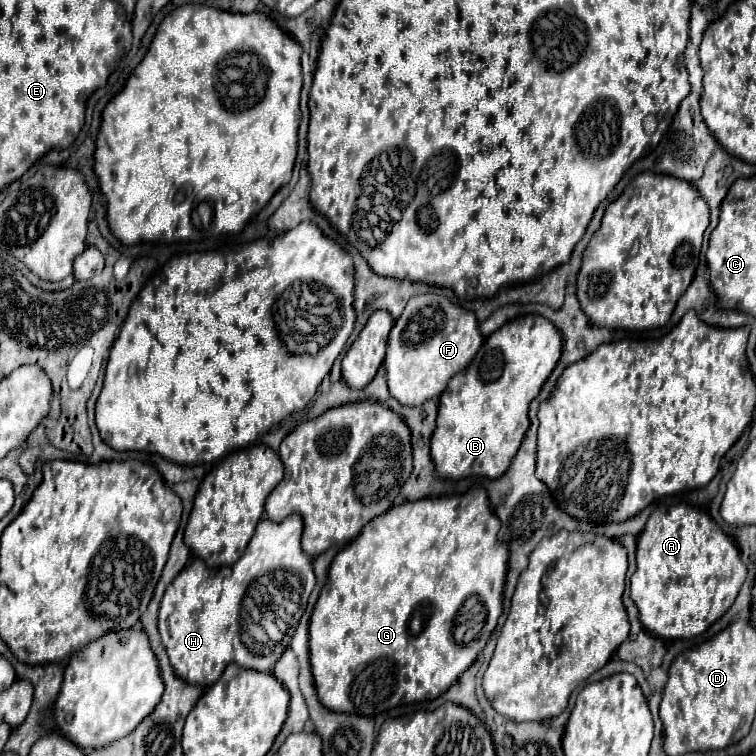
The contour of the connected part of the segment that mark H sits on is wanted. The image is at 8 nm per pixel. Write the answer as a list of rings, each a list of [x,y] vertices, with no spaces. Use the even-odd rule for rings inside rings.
[[[297,514],[283,522],[261,520],[247,550],[233,566],[215,570],[193,560],[167,586],[159,610],[159,634],[179,678],[211,686],[231,662],[259,672],[273,670],[315,588],[311,558],[299,546],[301,534],[303,518]],[[249,638],[259,646],[249,646]]]

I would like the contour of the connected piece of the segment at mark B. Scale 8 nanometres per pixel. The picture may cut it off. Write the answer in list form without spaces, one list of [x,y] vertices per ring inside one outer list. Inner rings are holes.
[[[527,314],[493,332],[471,366],[457,374],[439,400],[431,460],[439,478],[499,478],[517,454],[529,428],[529,404],[539,394],[563,350],[563,338],[547,318]]]

